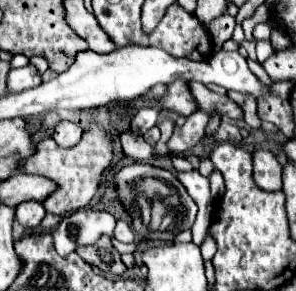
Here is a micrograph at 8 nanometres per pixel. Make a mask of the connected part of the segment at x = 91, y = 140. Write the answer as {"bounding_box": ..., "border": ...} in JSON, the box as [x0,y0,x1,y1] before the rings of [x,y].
{"bounding_box":[21,122,113,216],"border":[[[91,122],[83,132],[81,142],[73,148],[61,148],[55,144],[53,138],[45,138],[43,142],[39,142],[35,154],[21,162],[21,172],[45,176],[57,184],[57,190],[49,198],[45,198],[43,206],[47,212],[63,216],[73,210],[85,208],[91,202],[91,198],[97,194],[101,172],[111,166],[111,156],[113,156],[111,136],[101,128],[101,124]]]}

